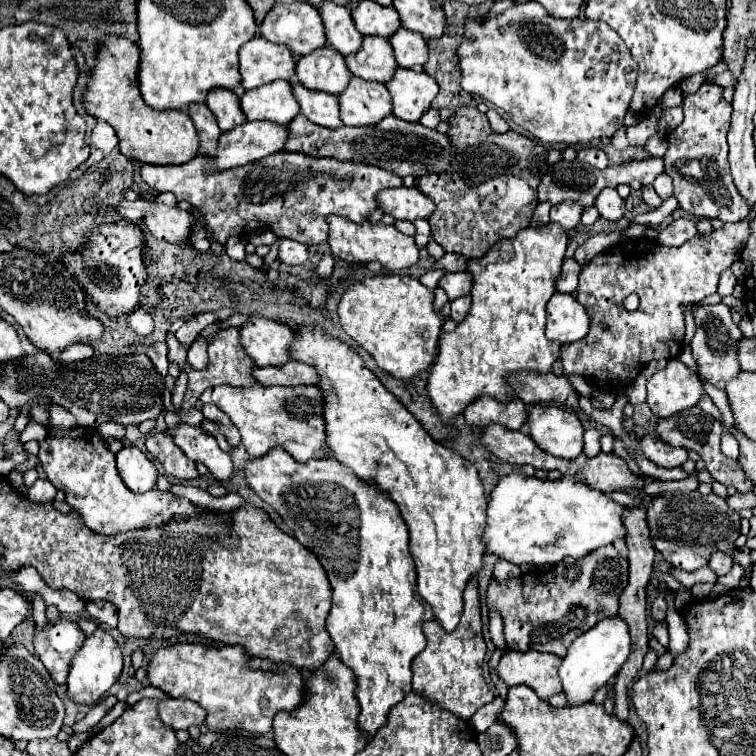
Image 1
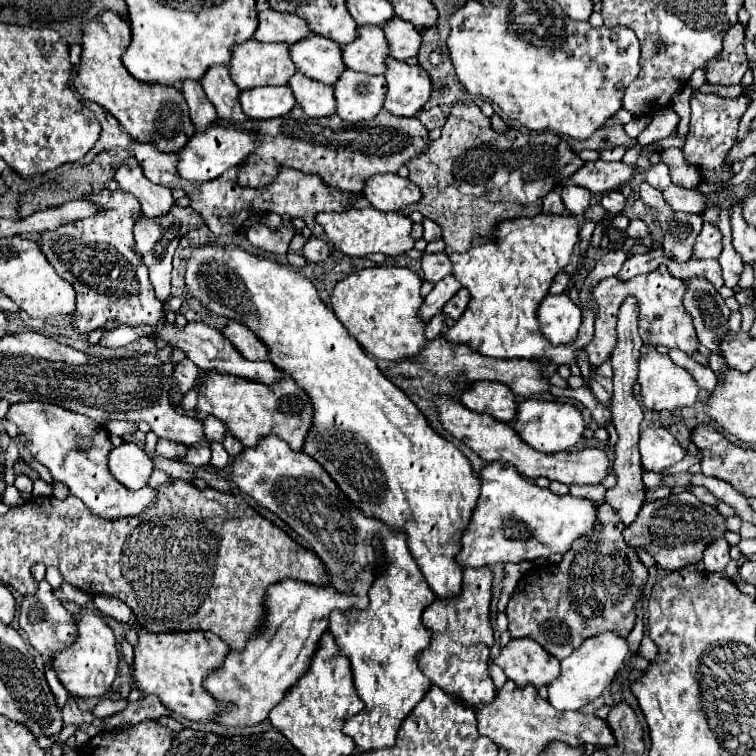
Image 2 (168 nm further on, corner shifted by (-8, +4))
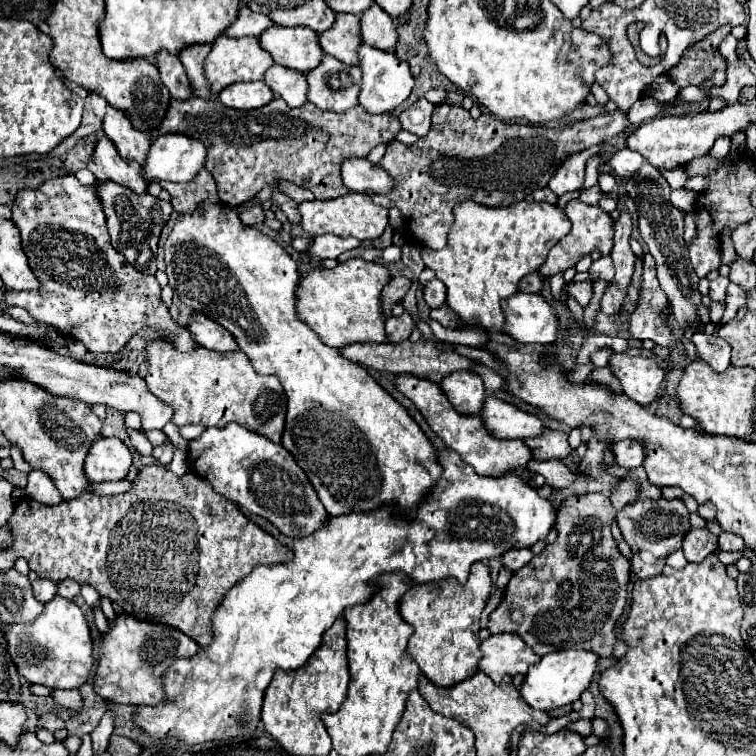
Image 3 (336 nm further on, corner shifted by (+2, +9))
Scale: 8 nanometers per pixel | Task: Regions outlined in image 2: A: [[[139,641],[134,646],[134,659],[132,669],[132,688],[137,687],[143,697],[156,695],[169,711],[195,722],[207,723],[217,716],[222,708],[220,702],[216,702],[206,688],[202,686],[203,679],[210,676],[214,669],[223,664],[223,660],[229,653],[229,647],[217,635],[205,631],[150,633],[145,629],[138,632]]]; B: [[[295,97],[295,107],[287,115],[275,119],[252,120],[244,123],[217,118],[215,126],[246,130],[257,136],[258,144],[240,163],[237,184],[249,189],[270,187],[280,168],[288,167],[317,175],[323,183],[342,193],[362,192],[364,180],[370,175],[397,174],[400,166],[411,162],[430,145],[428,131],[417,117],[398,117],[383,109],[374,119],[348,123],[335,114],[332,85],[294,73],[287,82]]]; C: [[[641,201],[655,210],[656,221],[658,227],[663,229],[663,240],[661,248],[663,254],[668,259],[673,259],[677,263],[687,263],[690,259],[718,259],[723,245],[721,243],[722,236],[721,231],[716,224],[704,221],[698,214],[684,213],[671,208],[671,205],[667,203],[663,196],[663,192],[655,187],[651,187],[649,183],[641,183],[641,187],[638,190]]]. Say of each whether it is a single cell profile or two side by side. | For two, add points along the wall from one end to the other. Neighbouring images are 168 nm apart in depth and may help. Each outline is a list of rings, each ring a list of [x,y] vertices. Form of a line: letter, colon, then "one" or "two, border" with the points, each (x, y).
A: one
B: two, border (296, 104), (307, 115), (326, 116), (334, 114)
C: two, border (704, 222), (693, 243), (692, 258)

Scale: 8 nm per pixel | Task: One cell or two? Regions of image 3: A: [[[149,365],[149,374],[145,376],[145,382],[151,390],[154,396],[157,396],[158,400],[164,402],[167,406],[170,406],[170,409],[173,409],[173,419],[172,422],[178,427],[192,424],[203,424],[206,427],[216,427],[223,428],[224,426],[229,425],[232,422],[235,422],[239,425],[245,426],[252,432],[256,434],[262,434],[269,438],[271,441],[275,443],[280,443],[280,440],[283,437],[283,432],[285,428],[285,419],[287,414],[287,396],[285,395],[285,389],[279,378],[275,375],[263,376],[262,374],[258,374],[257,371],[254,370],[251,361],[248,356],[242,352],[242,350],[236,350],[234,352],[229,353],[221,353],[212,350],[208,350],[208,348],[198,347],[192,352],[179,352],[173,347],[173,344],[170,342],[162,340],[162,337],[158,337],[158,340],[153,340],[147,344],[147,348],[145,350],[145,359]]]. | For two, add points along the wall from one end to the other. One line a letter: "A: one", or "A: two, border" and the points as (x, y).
A: one

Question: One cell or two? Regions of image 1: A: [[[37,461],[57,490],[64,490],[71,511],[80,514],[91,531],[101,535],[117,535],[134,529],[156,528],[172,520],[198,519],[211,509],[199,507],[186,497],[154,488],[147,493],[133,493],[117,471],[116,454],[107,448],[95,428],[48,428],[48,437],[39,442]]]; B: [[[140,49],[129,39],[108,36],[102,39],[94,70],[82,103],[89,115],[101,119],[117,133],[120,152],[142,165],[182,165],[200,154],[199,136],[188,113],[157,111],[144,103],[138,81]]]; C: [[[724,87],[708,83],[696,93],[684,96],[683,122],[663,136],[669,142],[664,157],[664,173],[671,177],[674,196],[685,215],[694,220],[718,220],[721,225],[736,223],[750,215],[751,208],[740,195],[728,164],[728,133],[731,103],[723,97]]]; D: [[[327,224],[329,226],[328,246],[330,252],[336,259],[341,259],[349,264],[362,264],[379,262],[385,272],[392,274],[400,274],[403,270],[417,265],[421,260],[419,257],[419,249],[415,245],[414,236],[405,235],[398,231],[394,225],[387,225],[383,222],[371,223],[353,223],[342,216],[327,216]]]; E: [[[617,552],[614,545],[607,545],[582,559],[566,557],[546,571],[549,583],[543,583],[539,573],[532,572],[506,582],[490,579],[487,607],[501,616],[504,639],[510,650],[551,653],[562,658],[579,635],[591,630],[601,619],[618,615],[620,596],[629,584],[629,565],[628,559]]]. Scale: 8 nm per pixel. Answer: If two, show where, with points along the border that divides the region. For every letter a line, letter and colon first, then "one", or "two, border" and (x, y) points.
A: one
B: one
C: one
D: one
E: one

